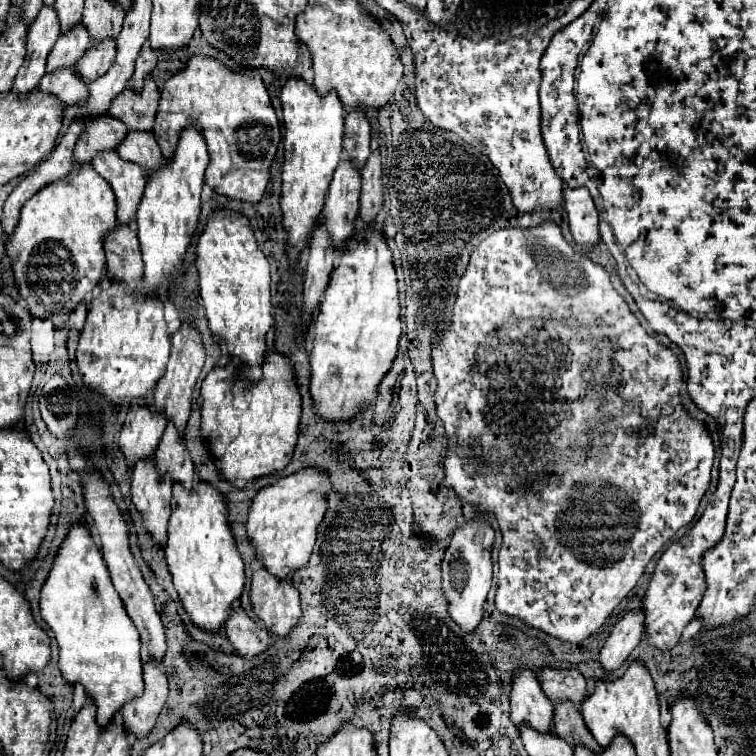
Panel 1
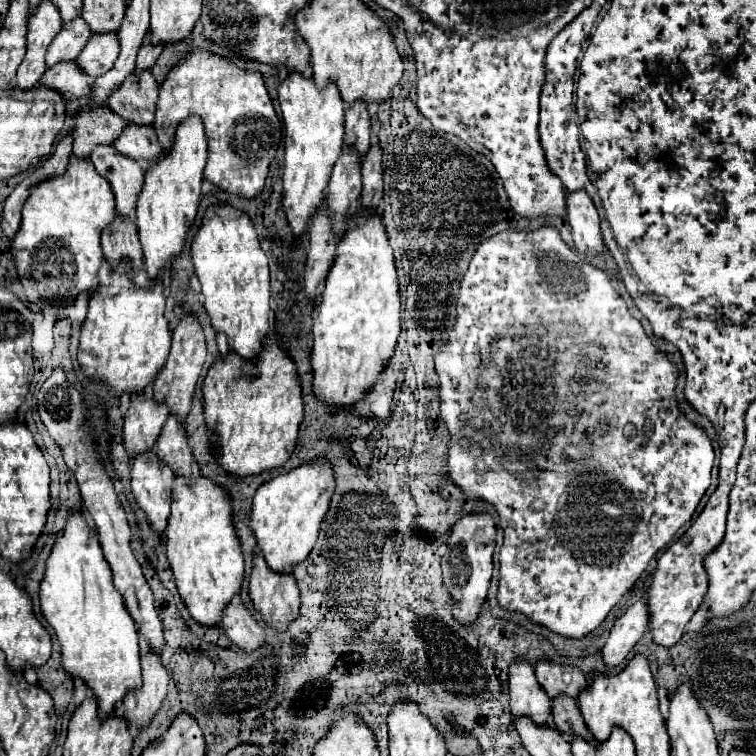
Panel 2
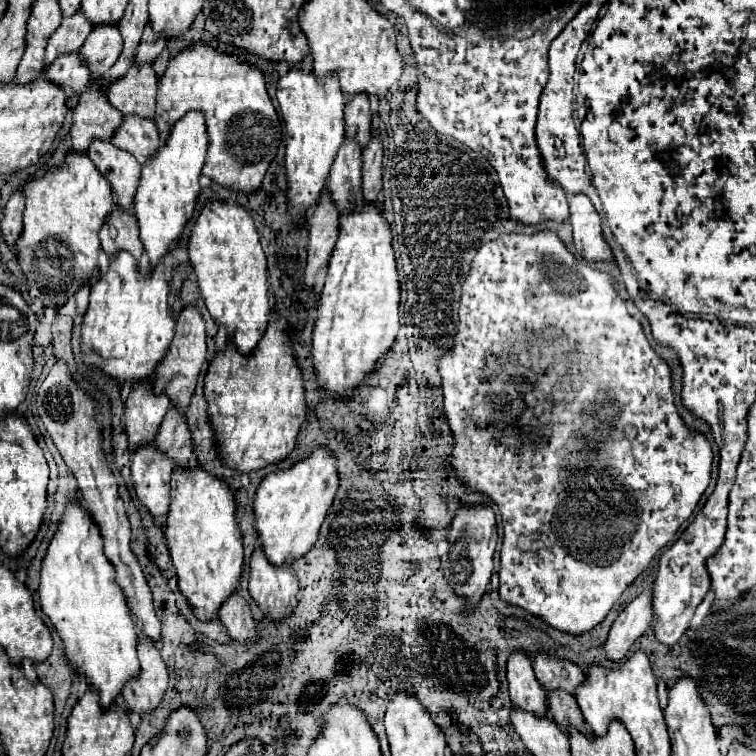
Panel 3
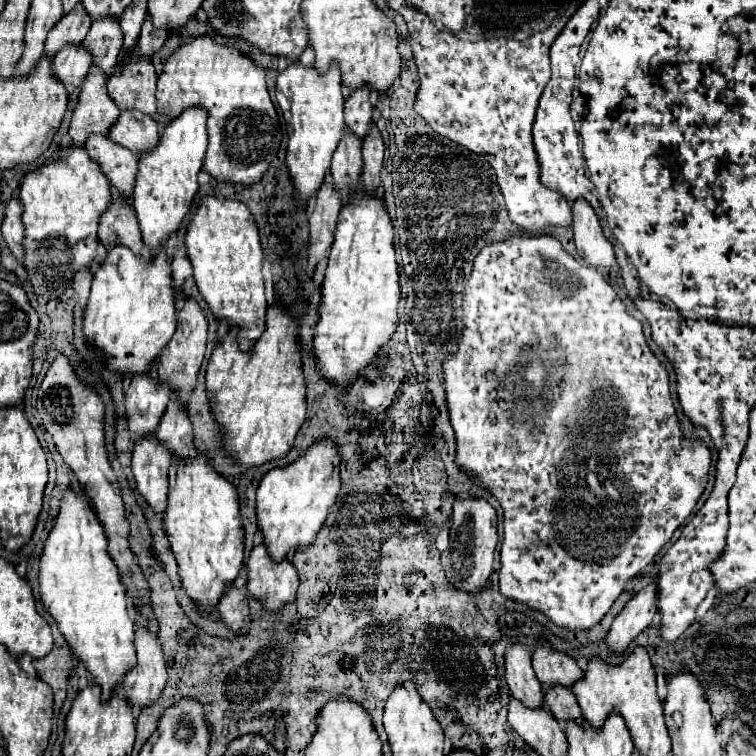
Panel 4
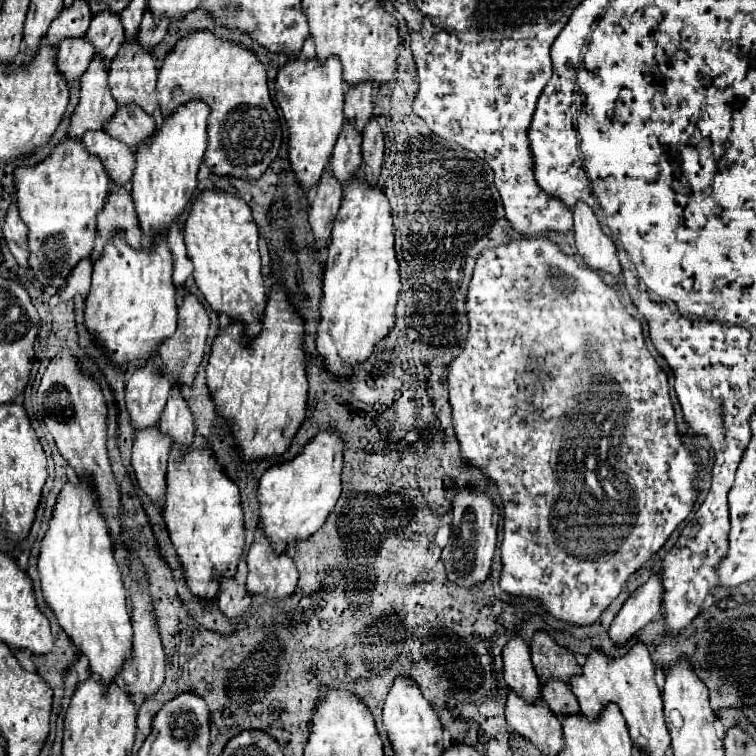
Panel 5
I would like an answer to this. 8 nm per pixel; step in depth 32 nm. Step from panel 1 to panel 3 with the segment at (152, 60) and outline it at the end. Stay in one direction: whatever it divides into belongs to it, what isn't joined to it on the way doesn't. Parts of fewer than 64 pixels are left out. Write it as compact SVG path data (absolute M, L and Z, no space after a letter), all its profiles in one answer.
M150 22L146 24L146 30L142 34L142 42L138 46L138 52L136 52L136 60L138 62L152 62L164 48L166 40L164 38L158 38L158 34L154 34L154 30L150 30Z

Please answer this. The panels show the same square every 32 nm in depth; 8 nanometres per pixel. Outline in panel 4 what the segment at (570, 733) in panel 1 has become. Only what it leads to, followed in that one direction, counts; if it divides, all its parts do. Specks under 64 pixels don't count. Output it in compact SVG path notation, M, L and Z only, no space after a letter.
M554 684L554 686L546 688L544 704L550 708L554 718L558 718L558 720L576 720L576 722L584 720L572 690L562 684Z

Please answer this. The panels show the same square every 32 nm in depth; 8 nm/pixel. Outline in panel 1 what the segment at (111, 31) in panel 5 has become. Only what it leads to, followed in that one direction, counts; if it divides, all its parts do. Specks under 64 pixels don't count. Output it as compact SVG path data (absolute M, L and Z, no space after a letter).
M106 38L106 42L92 42L92 46L86 50L86 54L76 62L74 70L86 80L100 78L102 74L106 74L106 70L114 62L114 48L116 48L114 38L110 38L110 40Z

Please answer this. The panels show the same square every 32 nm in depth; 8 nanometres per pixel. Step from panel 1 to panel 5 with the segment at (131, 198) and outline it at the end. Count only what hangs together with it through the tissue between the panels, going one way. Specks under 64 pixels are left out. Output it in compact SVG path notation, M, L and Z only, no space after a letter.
M88 130L82 138L88 152L100 156L106 172L114 182L130 186L130 174L134 172L134 154L132 150L118 142L116 138L110 138L104 130Z

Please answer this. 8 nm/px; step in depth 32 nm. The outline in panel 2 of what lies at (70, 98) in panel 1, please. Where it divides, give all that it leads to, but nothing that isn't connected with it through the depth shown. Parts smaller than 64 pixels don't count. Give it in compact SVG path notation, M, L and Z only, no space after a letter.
M62 62L54 68L48 68L42 76L42 84L62 92L66 98L82 98L90 94L92 78L78 70L78 62Z

